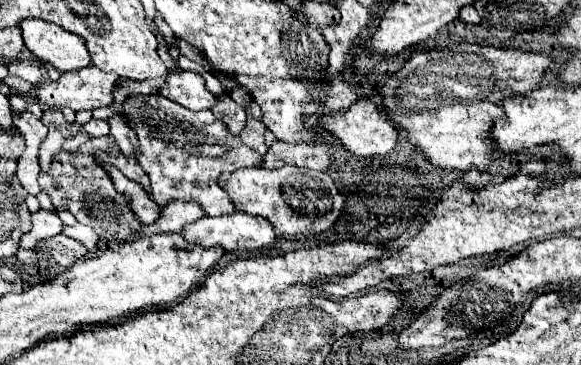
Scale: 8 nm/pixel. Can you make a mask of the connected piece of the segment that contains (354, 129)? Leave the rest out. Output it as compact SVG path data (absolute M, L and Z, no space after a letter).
M368 99L356 101L346 111L322 115L318 119L318 129L334 135L354 157L370 157L370 155L390 153L396 147L396 139L398 139L398 131L394 127L390 127L390 121L382 119L382 113Z

